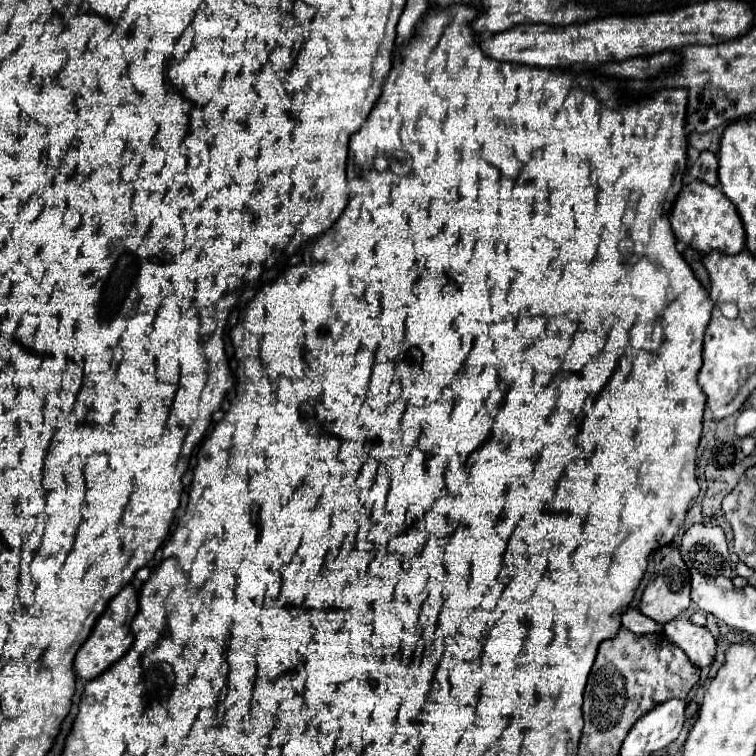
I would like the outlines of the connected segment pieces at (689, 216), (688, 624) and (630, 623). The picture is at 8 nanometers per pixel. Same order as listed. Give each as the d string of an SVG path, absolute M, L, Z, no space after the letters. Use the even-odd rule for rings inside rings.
M695 180L681 188L673 204L669 222L675 238L701 254L707 254L711 250L737 254L741 252L741 248L745 248L745 228L733 202L717 186L709 186L701 180Z
M695 612L691 620L677 618L665 624L665 636L677 644L699 668L709 666L715 658L715 638L707 628L703 628L705 624L707 620L701 612Z
M627 610L623 614L623 628L631 630L633 634L653 634L663 630L663 628L657 628L657 624L653 624L653 620L643 616L639 610Z

